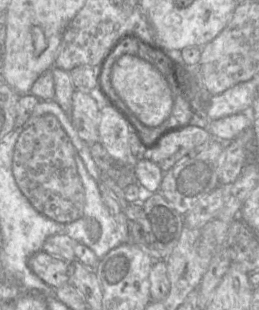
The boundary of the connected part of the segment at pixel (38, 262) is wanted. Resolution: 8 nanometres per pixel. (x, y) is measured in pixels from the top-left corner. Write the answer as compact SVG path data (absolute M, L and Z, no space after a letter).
M39 251L28 260L31 271L53 288L61 287L69 282L70 263L44 251Z

